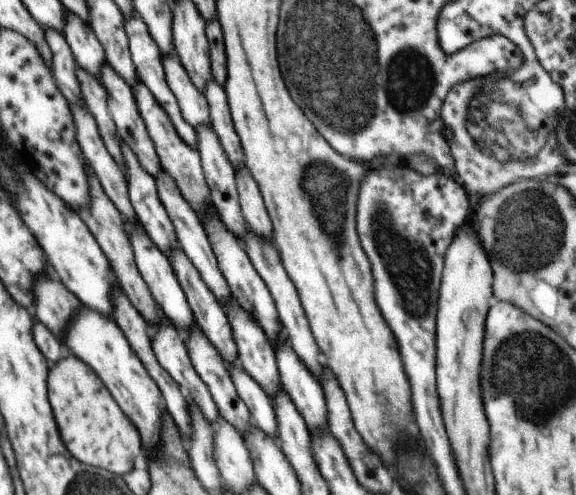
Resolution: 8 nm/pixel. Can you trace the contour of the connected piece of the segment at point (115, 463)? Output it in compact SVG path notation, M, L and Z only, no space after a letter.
M65 354L55 363L55 368L49 370L47 398L55 420L59 420L63 440L69 442L67 450L71 456L83 464L104 468L116 475L125 475L133 470L133 460L138 454L143 454L138 429L117 406L94 369L83 364L77 357Z

